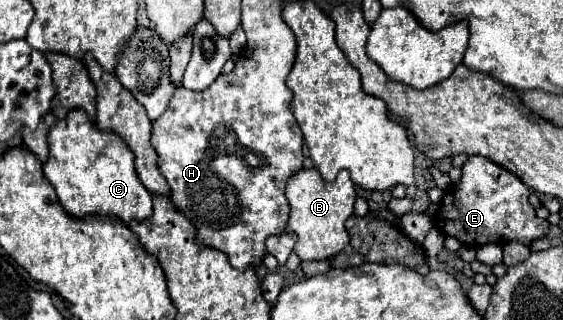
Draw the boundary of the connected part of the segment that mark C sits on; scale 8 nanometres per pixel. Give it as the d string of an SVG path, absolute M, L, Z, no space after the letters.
M80 109L58 121L50 135L50 157L44 165L44 175L54 185L64 211L72 217L114 215L124 225L144 221L152 215L152 195L142 187L134 171L134 155L118 135L98 131L88 115Z

